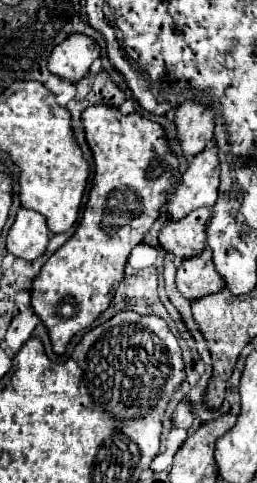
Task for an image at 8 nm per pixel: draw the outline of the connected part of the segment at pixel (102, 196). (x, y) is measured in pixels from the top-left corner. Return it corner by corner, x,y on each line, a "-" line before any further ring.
114,105
88,107
86,113
82,113
82,121
96,163
96,173
92,179
92,189
84,209
84,217
76,233
44,263
32,287
32,309
48,327
56,353
64,353
70,339
78,331
88,329
98,319
98,315
108,309
114,297
114,287
124,279
124,267
130,257
130,251
150,231
154,221
160,217
162,205
166,205
168,197
174,193
178,185
180,163
176,153
170,149
164,127
160,123
146,119
140,113
124,115
120,113
120,109
114,109

